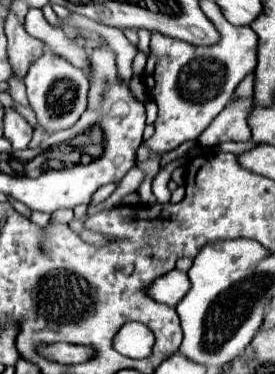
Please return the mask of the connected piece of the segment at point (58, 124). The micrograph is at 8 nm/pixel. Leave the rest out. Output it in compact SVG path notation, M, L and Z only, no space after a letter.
M44 53L40 59L36 59L28 69L24 83L28 89L28 103L34 109L40 127L50 133L72 127L88 105L88 77L82 69L54 53Z

